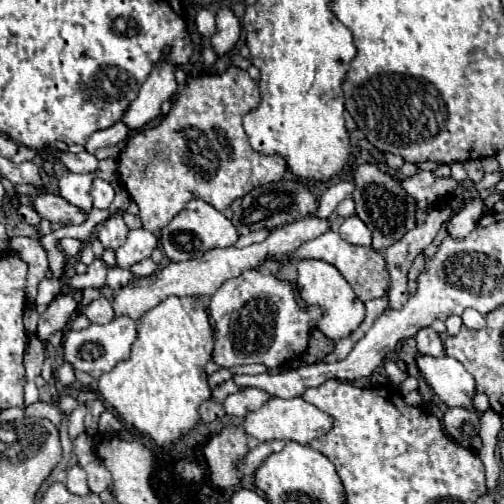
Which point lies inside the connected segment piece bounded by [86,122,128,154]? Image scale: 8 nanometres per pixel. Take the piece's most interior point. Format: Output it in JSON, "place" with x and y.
{"place":[118,132]}

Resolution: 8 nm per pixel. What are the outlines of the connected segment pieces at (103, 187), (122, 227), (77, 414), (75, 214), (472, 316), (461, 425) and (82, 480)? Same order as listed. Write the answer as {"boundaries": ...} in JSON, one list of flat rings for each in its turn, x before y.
{"boundaries":[[[96,178,92,184,92,198,94,198,94,208,106,209,114,200,114,188,110,186,110,182]],[[112,216,106,222,102,222,96,230,98,240,104,244,104,248,120,248,126,242,128,236,128,226,120,216]],[[80,404,80,406,68,416,68,432,70,432,70,438,76,438,78,434,85,432,84,419,86,413,86,406]],[[40,192,34,198,34,210,50,220,50,222,60,222,60,224,82,224,86,222,88,214,84,210,80,210,78,206,66,202,62,196,54,196,50,192]],[[472,308,464,310,462,320,464,320,464,326,468,326,468,328,476,328,478,330,478,328,486,326,486,318,478,310,472,310]],[[448,408,442,416,442,432,450,442,470,450,472,440,478,436,478,412]],[[72,466,68,470,66,488,70,494,76,494,76,496,88,496,90,494,90,488,86,484,86,472,82,466]]]}

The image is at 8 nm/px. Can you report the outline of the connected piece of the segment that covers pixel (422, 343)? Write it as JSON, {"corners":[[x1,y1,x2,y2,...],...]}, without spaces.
{"corners":[[422,328,416,334,416,344,418,344,418,354,422,354,422,356,434,356,434,358,444,356,442,340,432,328]]}

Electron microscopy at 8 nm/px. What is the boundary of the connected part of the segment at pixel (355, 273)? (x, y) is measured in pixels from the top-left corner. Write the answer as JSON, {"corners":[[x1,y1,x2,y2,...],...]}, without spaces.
{"corners":[[324,232,320,234,318,238,314,240,308,240,304,242,294,254,290,254,294,258,320,258,324,262,332,262,332,266,336,266,340,270,340,274,346,278,346,282,352,286,354,294,362,300,362,302,368,302,368,300,374,300,374,298,382,298,386,296,386,290,388,290,388,284,390,284,390,278,388,278,388,268,386,268,386,262,382,258,380,252,376,252,372,246,354,246,346,240,340,238,338,232]]}

